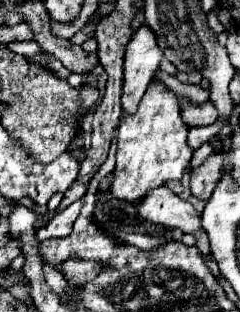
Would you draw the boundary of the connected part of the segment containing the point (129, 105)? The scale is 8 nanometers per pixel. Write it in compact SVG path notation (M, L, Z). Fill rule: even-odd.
M141 25L127 43L127 53L123 57L125 77L121 103L125 113L133 113L137 109L137 103L159 69L161 59L163 53L159 53L159 45L155 45L155 35L147 29L147 25Z

